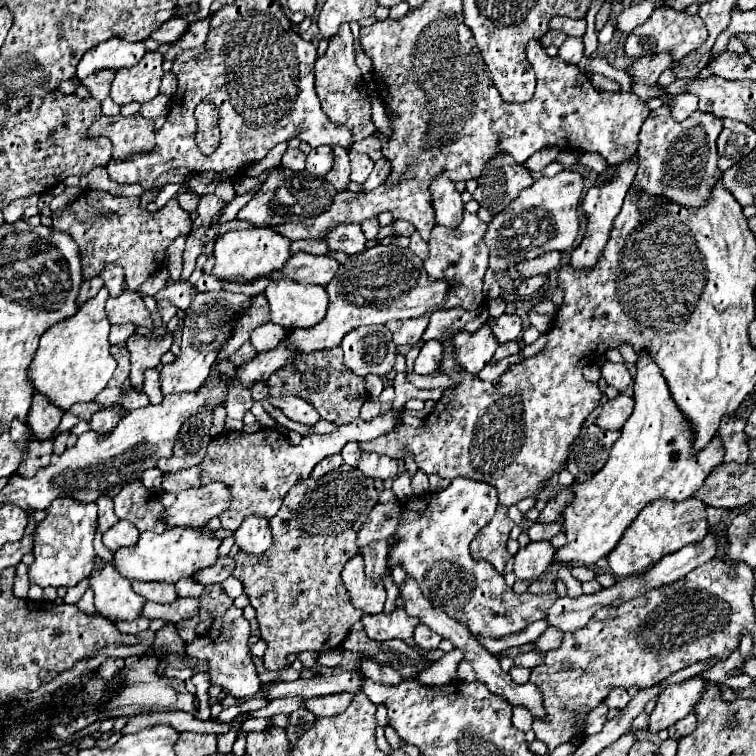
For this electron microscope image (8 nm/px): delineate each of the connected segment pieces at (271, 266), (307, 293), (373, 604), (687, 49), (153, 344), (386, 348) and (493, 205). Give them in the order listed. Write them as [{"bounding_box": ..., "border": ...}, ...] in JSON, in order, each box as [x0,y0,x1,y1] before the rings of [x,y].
[{"bounding_box":[212,229,290,281],"border":[[[248,229],[248,231],[234,231],[226,233],[214,243],[214,269],[212,275],[222,281],[238,281],[246,279],[252,281],[266,273],[278,271],[290,257],[290,239],[278,235],[272,229]]]},{"bounding_box":[264,279,328,329],"border":[[[276,279],[264,293],[270,303],[270,321],[286,329],[312,327],[324,319],[328,309],[328,293],[320,285]]]},{"bounding_box":[342,555,386,615],"border":[[[362,555],[352,557],[352,561],[348,561],[348,565],[344,565],[342,581],[344,581],[350,601],[356,609],[370,613],[370,615],[382,613],[384,601],[386,601],[386,589],[380,581],[372,581],[364,575]]]},{"bounding_box":[626,7,708,61],"border":[[[658,7],[646,23],[638,25],[626,39],[626,53],[628,57],[648,57],[656,53],[670,53],[672,61],[682,61],[686,55],[696,53],[696,49],[708,39],[706,25],[700,21],[698,15],[688,15],[686,11],[676,11],[668,7]]]},{"bounding_box":[126,331,174,391],"border":[[[166,331],[162,337],[150,339],[146,335],[132,335],[126,341],[126,349],[130,351],[130,381],[136,391],[142,391],[142,377],[148,367],[156,367],[160,363],[160,357],[170,349],[174,341],[174,335]]]},{"bounding_box":[342,325,396,377],"border":[[[384,325],[352,329],[352,333],[344,335],[342,349],[344,365],[360,377],[368,373],[384,377],[394,369],[396,345],[392,343],[392,333],[388,333]]]},{"bounding_box":[474,153,534,215],"border":[[[498,153],[484,167],[482,177],[478,179],[478,189],[474,199],[480,207],[488,209],[492,215],[500,213],[522,189],[534,183],[532,173],[524,165],[516,165],[510,153]]]}]

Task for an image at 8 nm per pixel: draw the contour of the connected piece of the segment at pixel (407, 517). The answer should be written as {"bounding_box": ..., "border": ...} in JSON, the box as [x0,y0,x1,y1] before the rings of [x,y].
{"bounding_box":[378,477,558,639],"border":[[[456,477],[444,491],[422,493],[404,503],[398,501],[392,489],[384,489],[378,503],[400,505],[400,525],[392,535],[396,541],[388,545],[390,567],[400,565],[408,577],[418,583],[422,595],[432,605],[466,625],[474,635],[500,639],[520,633],[532,621],[544,619],[546,611],[558,599],[556,593],[532,595],[526,591],[516,595],[492,565],[470,557],[470,541],[490,523],[498,505],[496,489],[492,485]]]}

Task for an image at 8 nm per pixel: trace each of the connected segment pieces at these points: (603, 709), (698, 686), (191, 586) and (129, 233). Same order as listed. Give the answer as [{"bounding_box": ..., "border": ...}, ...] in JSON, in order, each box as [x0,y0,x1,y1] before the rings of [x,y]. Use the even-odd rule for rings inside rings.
[{"bounding_box":[584,703,608,735],"border":[[[600,703],[596,709],[590,711],[588,715],[588,721],[586,721],[586,729],[584,729],[584,735],[592,735],[592,733],[600,733],[604,723],[606,723],[606,713],[608,713],[608,707],[604,703]]]},{"bounding_box":[650,675,708,729],"border":[[[694,675],[682,683],[666,687],[658,697],[654,711],[650,713],[650,729],[666,729],[692,713],[696,701],[700,701],[700,693],[704,693],[706,683],[708,681],[704,677]]]},{"bounding_box":[176,575,206,597],"border":[[[186,575],[176,583],[178,597],[200,597],[204,593],[204,589],[206,589],[206,585],[200,585],[192,575]]]},{"bounding_box":[52,191,192,291],"border":[[[84,191],[84,193],[72,203],[72,207],[70,207],[68,213],[60,213],[60,215],[56,215],[52,221],[54,221],[54,223],[52,223],[54,229],[60,229],[60,231],[68,233],[68,235],[78,243],[84,279],[96,277],[106,263],[116,263],[116,265],[124,267],[124,271],[126,271],[126,285],[128,285],[130,291],[138,291],[140,285],[142,285],[150,275],[154,275],[156,271],[160,271],[160,269],[164,267],[164,257],[166,257],[168,245],[170,245],[176,237],[188,235],[190,229],[192,229],[192,219],[190,219],[190,215],[178,205],[176,199],[170,199],[160,211],[150,213],[146,207],[140,205],[140,199],[136,199],[136,197],[116,197],[116,195],[110,195],[110,193],[104,193],[104,191]],[[96,209],[112,211],[114,217],[112,217],[112,219],[104,219],[104,217],[98,219],[98,217],[94,215]]]}]

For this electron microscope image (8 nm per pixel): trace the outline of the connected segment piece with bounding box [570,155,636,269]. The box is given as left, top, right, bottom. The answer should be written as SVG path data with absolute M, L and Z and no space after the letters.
M636 155L624 159L620 165L612 165L612 169L616 169L616 177L612 177L612 181L604 181L604 183L596 181L588 189L586 197L582 199L582 209L584 209L584 213L588 217L588 227L586 227L586 235L584 235L580 247L576 247L572 251L572 257L570 257L570 267L572 269L592 269L592 265L596 265L596 261L600 259L600 253L604 251L604 245L608 243L608 233L612 231L612 223L614 223L616 215L620 213L624 195L626 195L628 187L634 181L634 175L636 175Z

